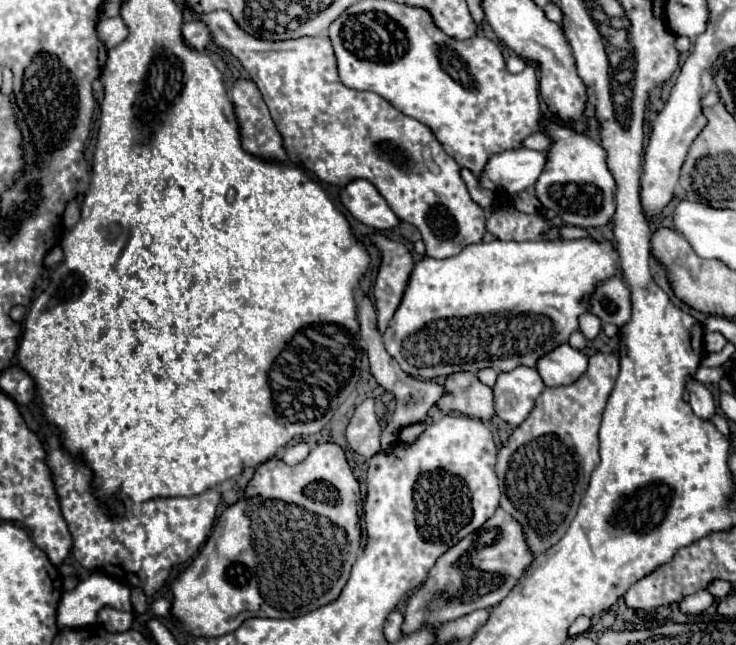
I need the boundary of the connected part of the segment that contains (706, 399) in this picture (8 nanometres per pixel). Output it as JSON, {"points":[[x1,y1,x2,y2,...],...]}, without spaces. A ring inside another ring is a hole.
{"points":[[694,376,688,378,686,390,688,390,688,394,690,394,690,406,692,406,694,414,696,414,698,418,708,420,708,418,714,414,714,400,712,400,710,390,708,390,702,382,698,382]]}

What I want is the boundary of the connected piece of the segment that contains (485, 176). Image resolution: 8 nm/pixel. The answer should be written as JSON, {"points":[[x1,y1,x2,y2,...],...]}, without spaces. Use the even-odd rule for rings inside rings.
{"points":[[518,148,494,154,488,158,478,184,486,190,502,188,506,194,528,190,540,176,544,164,544,152]]}

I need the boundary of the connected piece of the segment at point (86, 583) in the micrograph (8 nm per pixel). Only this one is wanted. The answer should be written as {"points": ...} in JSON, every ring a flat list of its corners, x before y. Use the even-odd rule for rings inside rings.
{"points":[[94,572,90,578,80,580,74,590,62,596,58,604,58,626,82,628,94,624,98,612,106,606,132,612,130,588,106,574]]}

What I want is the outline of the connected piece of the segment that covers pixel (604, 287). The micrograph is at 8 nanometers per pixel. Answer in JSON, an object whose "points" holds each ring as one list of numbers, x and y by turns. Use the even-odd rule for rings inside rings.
{"points":[[608,278,604,282,598,282,590,296,590,312,596,314,604,324,606,322,616,324,616,326,626,324,626,320,630,320,630,292,626,284,620,278]]}

